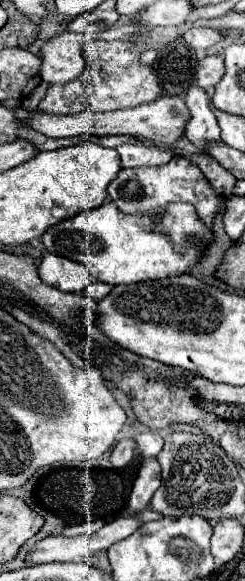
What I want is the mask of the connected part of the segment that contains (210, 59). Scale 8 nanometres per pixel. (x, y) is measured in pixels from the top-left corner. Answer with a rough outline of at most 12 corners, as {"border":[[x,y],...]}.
{"border":[[206,56],[196,64],[198,86],[212,92],[224,76],[224,58]]}

